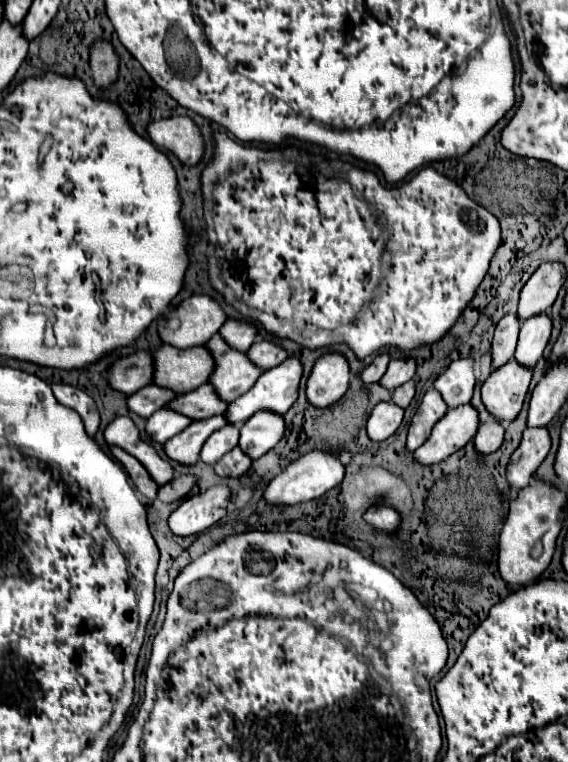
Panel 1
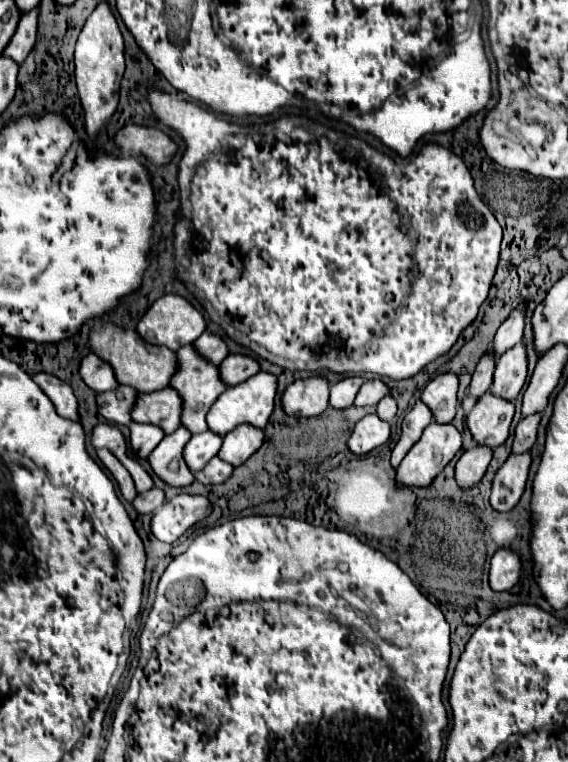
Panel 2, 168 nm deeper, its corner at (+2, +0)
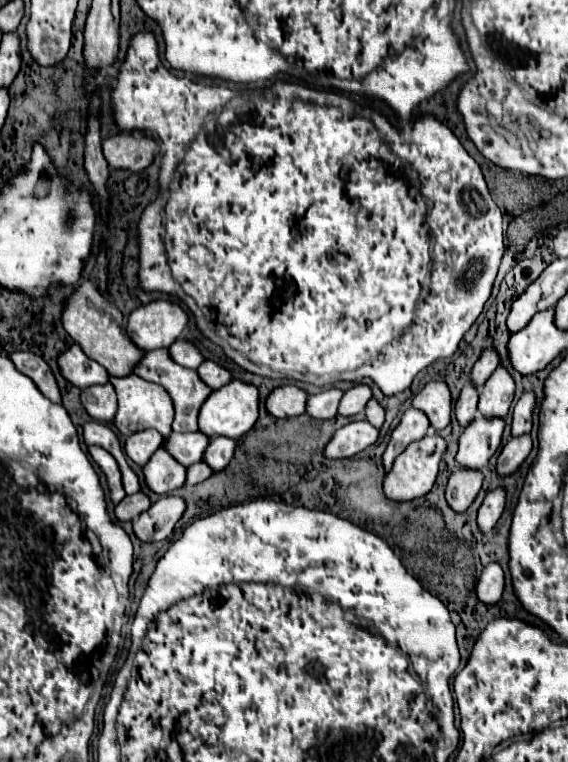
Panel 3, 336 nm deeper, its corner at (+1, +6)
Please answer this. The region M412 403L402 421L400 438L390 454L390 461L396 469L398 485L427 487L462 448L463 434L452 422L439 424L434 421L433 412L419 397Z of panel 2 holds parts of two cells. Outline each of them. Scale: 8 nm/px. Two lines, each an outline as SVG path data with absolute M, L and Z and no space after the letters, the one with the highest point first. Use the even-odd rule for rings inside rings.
M419 397L415 398L413 404L408 410L406 416L402 421L402 429L400 438L390 454L391 465L398 468L400 462L405 458L409 450L413 448L414 444L421 438L425 428L434 422L433 412L431 409L420 400Z
M437 421L431 422L396 469L397 484L410 487L430 486L434 478L445 469L447 463L459 452L462 444L463 434L452 422L448 424L439 424Z

